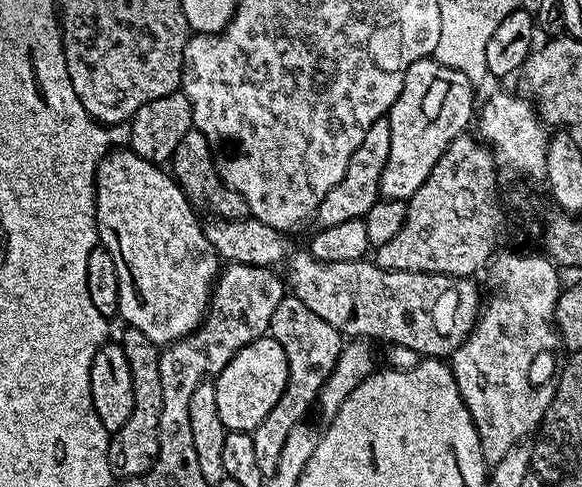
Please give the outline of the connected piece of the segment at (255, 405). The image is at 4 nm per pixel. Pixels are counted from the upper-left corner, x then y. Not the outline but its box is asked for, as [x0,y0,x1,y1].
[214,331,285,426]

